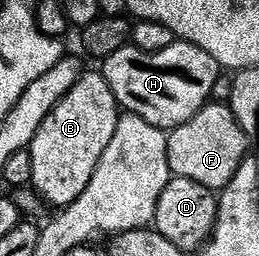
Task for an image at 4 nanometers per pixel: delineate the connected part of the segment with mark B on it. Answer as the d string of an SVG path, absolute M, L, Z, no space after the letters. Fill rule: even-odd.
M101 74L82 75L63 102L47 114L47 122L39 126L39 134L35 134L33 145L27 149L33 167L32 187L46 205L54 204L57 210L66 208L75 203L83 190L87 190L99 166L99 158L103 158L103 150L107 150L111 138L115 138L118 119L115 94Z

